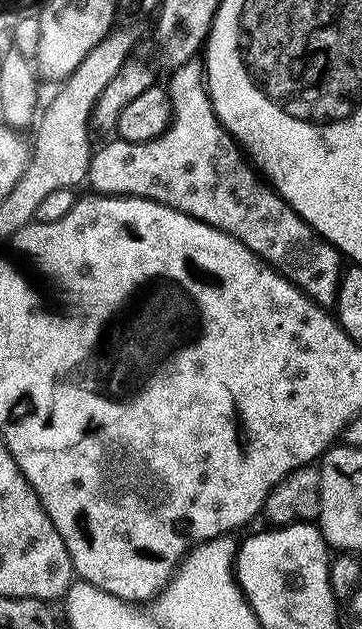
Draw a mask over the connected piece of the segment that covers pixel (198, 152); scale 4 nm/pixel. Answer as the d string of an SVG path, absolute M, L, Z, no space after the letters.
M189 59L174 69L175 76L169 83L171 94L171 124L160 136L149 142L134 144L118 138L108 139L94 149L86 183L92 184L101 196L143 196L184 212L187 216L235 236L253 254L280 272L285 279L298 286L304 294L320 306L331 306L339 295L341 253L328 240L318 236L263 179L250 159L245 158L234 138L227 132L211 104L205 83L205 68L198 59Z

